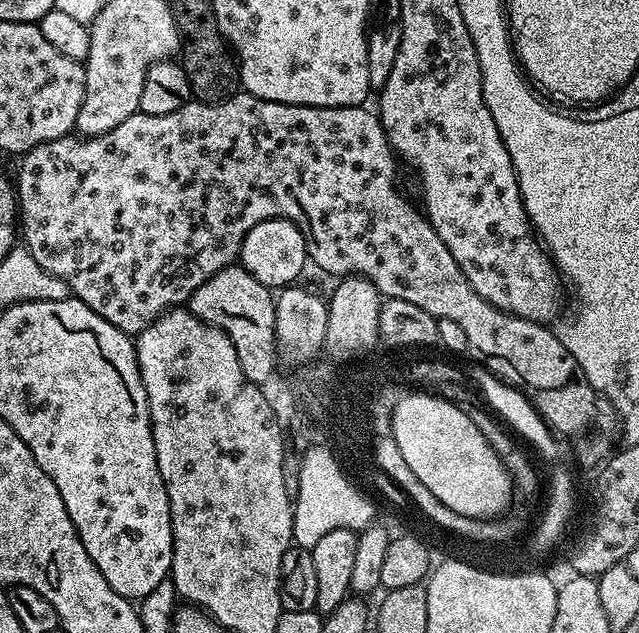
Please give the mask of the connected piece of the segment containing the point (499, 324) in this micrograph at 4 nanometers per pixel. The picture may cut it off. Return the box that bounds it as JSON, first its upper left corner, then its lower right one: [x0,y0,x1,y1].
[17,94,621,465]

